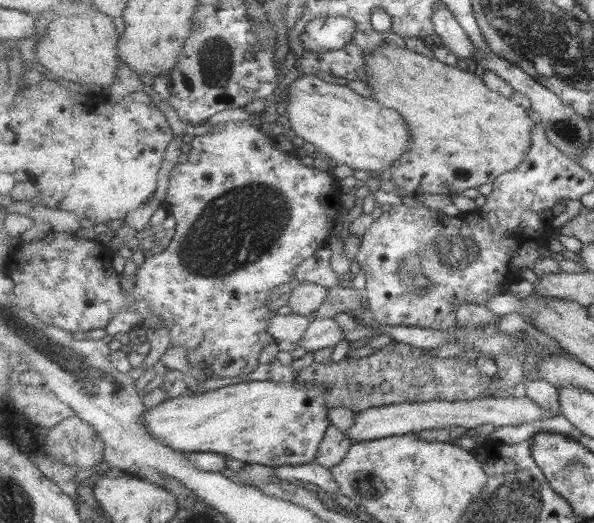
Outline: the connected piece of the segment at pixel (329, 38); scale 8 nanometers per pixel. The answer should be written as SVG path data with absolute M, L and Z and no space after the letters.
M326 17L309 21L303 29L304 40L300 43L306 52L325 53L343 49L350 42L354 22L347 17Z

